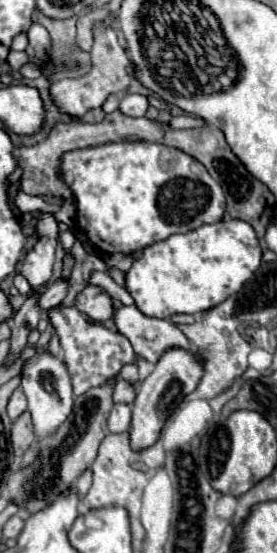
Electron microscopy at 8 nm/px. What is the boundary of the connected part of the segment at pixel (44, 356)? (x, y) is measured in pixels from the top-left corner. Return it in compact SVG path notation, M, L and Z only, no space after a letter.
M40 352L34 354L30 360L20 370L20 388L24 390L28 398L28 412L32 414L34 422L34 432L36 438L44 440L56 432L56 428L68 418L74 406L74 394L72 394L72 384L70 384L70 374L64 366L64 362L54 356L52 352Z

